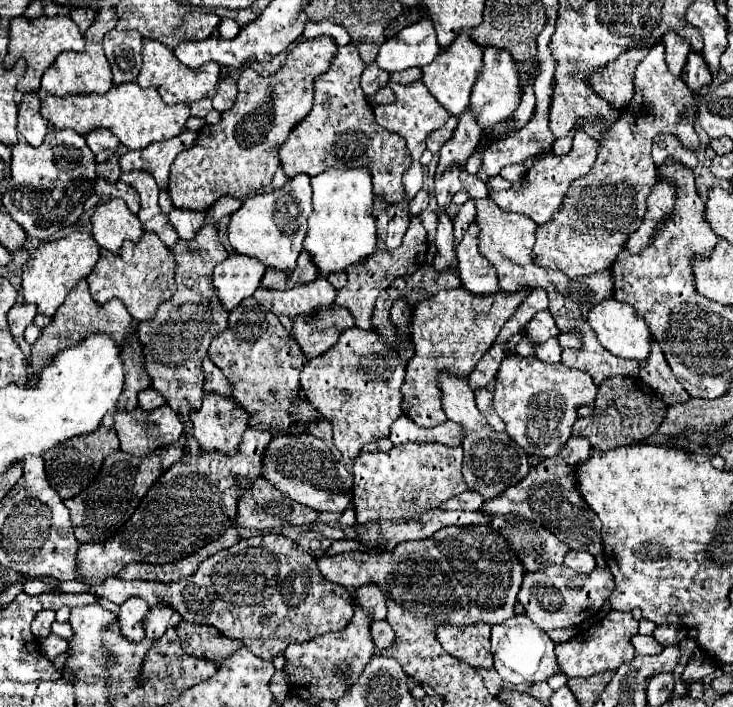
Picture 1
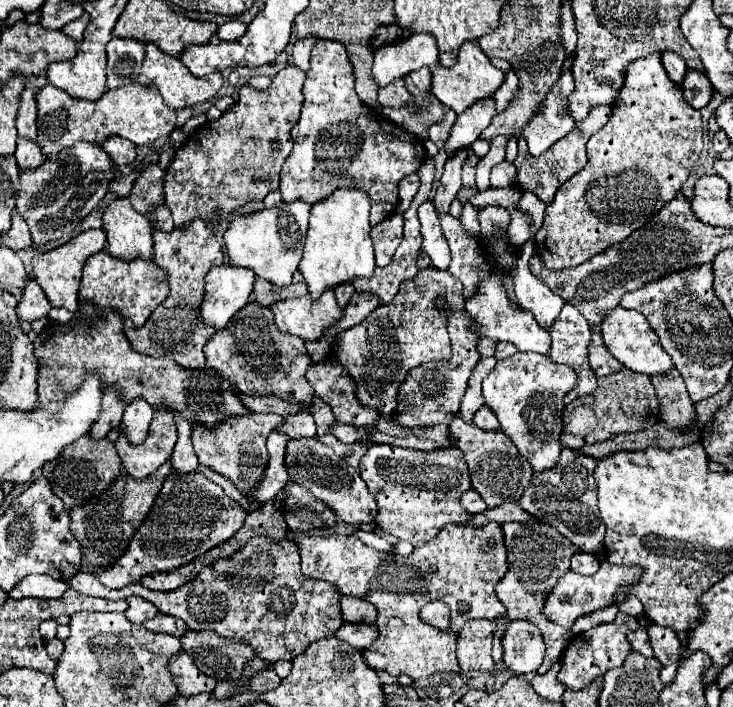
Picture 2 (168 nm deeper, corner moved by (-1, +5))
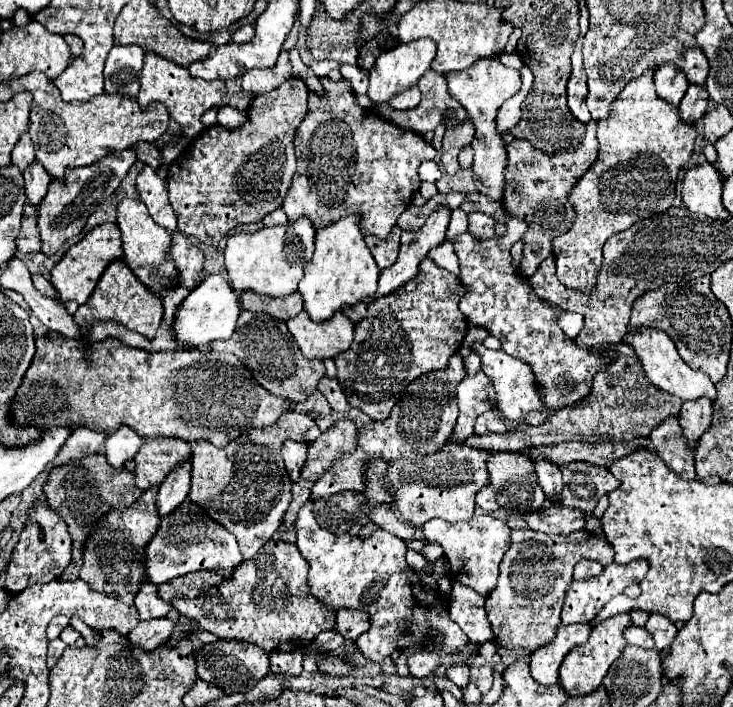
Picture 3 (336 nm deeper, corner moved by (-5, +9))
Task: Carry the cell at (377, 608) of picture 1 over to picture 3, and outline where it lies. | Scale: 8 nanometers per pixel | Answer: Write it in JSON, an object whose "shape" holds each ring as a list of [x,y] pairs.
{"shape":[[[338,610],[334,628],[344,638],[358,640],[358,636],[370,628],[370,620],[368,620],[368,614],[364,614],[362,610]]]}

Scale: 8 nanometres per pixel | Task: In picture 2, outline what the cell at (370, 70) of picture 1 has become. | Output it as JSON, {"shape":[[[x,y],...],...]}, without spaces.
{"shape":[[[404,80],[400,82],[392,82],[392,86],[386,86],[384,90],[378,92],[378,102],[382,106],[390,106],[390,108],[402,108],[408,106],[412,100],[410,92],[404,86]]]}

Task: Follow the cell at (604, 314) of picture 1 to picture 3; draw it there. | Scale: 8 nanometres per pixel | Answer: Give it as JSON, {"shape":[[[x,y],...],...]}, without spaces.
{"shape":[[[642,326],[640,330],[632,330],[626,334],[624,338],[626,344],[630,344],[640,360],[640,364],[644,366],[644,374],[648,374],[648,380],[652,380],[654,386],[660,386],[662,390],[678,396],[680,400],[696,400],[700,396],[706,396],[710,400],[716,398],[716,388],[714,384],[708,380],[706,374],[692,370],[680,356],[678,350],[674,346],[674,342],[668,338],[668,334],[664,334],[662,330],[652,330],[648,326]]]}

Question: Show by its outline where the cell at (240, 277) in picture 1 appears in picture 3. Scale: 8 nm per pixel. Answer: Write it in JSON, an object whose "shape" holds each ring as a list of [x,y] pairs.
{"shape":[[[208,274],[206,280],[182,302],[174,320],[174,336],[180,344],[202,350],[214,340],[228,340],[234,334],[240,312],[240,290],[234,290],[220,274]]]}

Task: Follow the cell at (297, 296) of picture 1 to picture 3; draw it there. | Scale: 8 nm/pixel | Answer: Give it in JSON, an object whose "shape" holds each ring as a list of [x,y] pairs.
{"shape":[[[300,312],[296,318],[288,318],[286,326],[306,358],[334,358],[354,338],[354,322],[342,312],[334,314],[328,322],[312,322],[312,318]]]}

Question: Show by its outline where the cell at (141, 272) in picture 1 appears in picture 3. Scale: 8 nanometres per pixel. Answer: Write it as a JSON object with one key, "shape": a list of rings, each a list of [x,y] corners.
{"shape":[[[114,260],[100,276],[90,300],[76,310],[74,318],[80,328],[86,328],[90,322],[98,320],[98,318],[100,320],[116,320],[116,322],[124,324],[128,330],[134,330],[138,334],[144,334],[146,338],[152,338],[162,320],[162,302],[154,292],[150,292],[132,274],[132,270],[126,266],[124,260]]]}

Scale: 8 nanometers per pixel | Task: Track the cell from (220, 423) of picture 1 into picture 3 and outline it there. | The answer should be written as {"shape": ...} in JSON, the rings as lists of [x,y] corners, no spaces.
{"shape":[[[284,412],[276,424],[252,428],[244,440],[232,440],[224,450],[218,450],[210,442],[192,442],[190,498],[236,536],[244,560],[254,558],[262,544],[272,538],[290,504],[292,482],[280,456],[284,440],[314,442],[320,434],[320,428],[310,416]]]}

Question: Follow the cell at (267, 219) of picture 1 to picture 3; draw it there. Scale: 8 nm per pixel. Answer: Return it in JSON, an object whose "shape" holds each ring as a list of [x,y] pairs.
{"shape":[[[306,218],[288,222],[286,226],[260,228],[256,232],[236,232],[226,242],[226,270],[236,290],[256,290],[266,296],[286,296],[298,288],[304,276],[304,264],[314,254],[316,228]]]}

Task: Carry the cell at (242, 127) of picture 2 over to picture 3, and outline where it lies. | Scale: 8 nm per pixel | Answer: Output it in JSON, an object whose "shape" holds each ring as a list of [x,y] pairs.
{"shape":[[[288,78],[274,92],[260,94],[248,108],[248,118],[238,128],[224,128],[220,124],[204,128],[190,146],[190,150],[182,156],[178,166],[170,166],[168,170],[168,192],[170,204],[178,218],[178,230],[186,236],[196,236],[204,244],[218,244],[232,228],[240,224],[250,224],[264,218],[268,212],[276,210],[284,202],[286,190],[290,188],[296,158],[294,158],[294,132],[306,116],[308,88],[302,78]]]}

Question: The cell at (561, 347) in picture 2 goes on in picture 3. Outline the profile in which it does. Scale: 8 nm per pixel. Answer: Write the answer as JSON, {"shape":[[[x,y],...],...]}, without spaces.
{"shape":[[[510,218],[508,232],[500,238],[480,242],[472,238],[472,234],[464,232],[456,236],[452,244],[460,258],[460,282],[466,290],[460,298],[462,314],[470,324],[478,324],[496,336],[506,354],[522,358],[534,368],[536,380],[546,398],[546,408],[542,412],[530,412],[526,424],[538,426],[554,410],[582,400],[590,392],[592,376],[606,368],[606,358],[580,350],[572,338],[564,336],[564,330],[556,324],[556,318],[564,310],[552,306],[552,302],[544,298],[538,298],[530,282],[512,266],[510,248],[526,234],[526,230],[528,224],[522,218]]]}

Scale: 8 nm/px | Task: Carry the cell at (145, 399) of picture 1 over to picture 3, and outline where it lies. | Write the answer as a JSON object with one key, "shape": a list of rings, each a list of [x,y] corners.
{"shape":[[[122,426],[120,430],[116,430],[116,434],[110,434],[106,438],[104,452],[106,452],[108,464],[114,468],[124,466],[126,460],[134,458],[134,454],[140,450],[142,442],[144,440],[140,438],[140,434],[136,434],[134,430],[128,430],[128,426]]]}

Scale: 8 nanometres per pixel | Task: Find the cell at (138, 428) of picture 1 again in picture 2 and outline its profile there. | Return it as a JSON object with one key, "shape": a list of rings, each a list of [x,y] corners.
{"shape":[[[156,410],[150,422],[150,432],[140,446],[128,446],[120,434],[116,442],[118,456],[128,476],[142,480],[154,474],[170,456],[176,444],[176,422],[168,410]]]}

